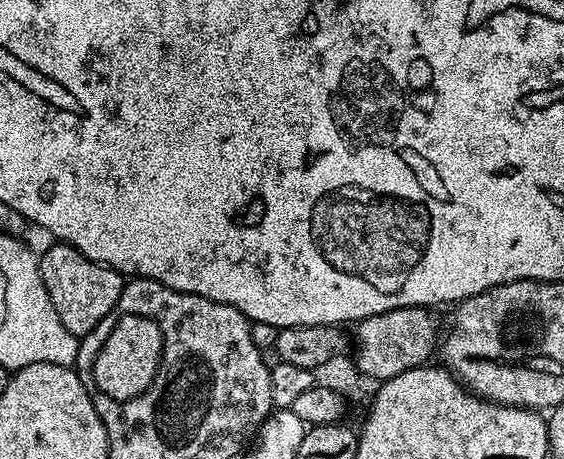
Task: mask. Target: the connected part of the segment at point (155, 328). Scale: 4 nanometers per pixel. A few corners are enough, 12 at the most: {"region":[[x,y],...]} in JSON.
{"region":[[118,313],[88,393],[126,411],[152,377],[160,319]]}

